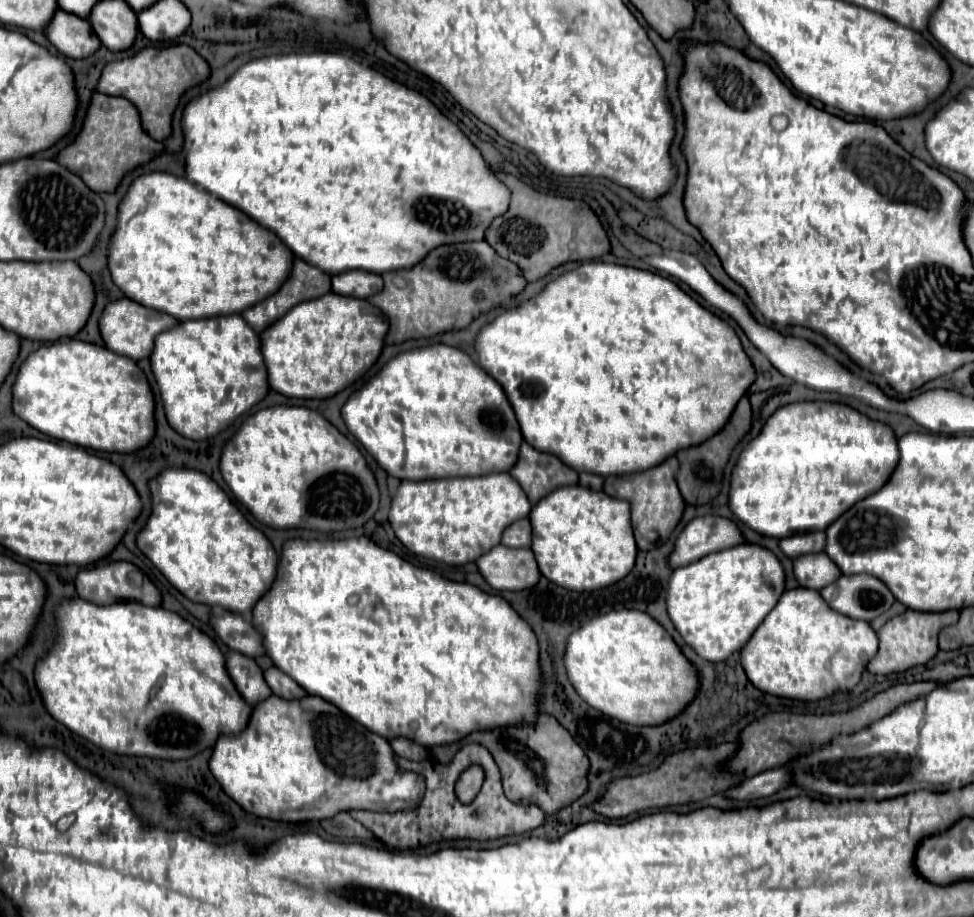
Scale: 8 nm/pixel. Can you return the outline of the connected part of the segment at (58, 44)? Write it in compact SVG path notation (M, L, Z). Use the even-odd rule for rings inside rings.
M64 10L54 12L50 24L42 30L50 44L68 58L88 58L100 46L88 20L68 14Z

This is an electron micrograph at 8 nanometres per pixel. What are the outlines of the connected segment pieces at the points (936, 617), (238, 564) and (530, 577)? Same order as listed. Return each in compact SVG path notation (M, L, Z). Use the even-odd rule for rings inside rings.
M906 610L894 618L890 618L878 630L880 648L878 648L876 656L868 662L866 670L872 674L892 674L892 672L904 672L904 670L918 666L918 664L926 664L938 652L938 632L944 626L954 624L956 620L958 620L956 610L946 610L946 612Z
M166 468L148 482L148 488L152 496L152 512L144 528L136 534L136 546L140 552L166 576L176 590L180 590L192 602L250 614L254 604L264 596L276 578L278 556L270 540L240 514L240 510L212 478L198 470Z
M496 546L486 556L476 560L478 572L494 590L524 590L532 588L538 578L540 570L534 560L534 554L528 548L506 548Z

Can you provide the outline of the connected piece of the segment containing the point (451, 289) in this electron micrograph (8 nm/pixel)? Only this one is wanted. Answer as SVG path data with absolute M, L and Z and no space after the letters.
M484 240L442 244L430 250L430 254L422 260L422 268L420 264L416 264L412 268L384 272L382 280L382 292L370 296L368 302L380 308L390 322L386 344L430 338L446 330L464 328L474 320L476 314L488 310L502 300L512 298L526 284L516 264L502 260L492 248L488 248Z

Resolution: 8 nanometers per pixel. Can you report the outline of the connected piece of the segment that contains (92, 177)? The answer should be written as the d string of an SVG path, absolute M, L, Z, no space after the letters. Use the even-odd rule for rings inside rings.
M92 94L92 100L88 104L82 130L74 138L72 144L62 148L54 160L72 170L76 176L88 184L94 192L114 192L120 178L134 166L154 158L158 152L162 152L162 144L152 140L140 126L140 116L134 104L130 104L126 98L118 96L106 96L106 94ZM132 128L132 148L128 142L128 132Z

